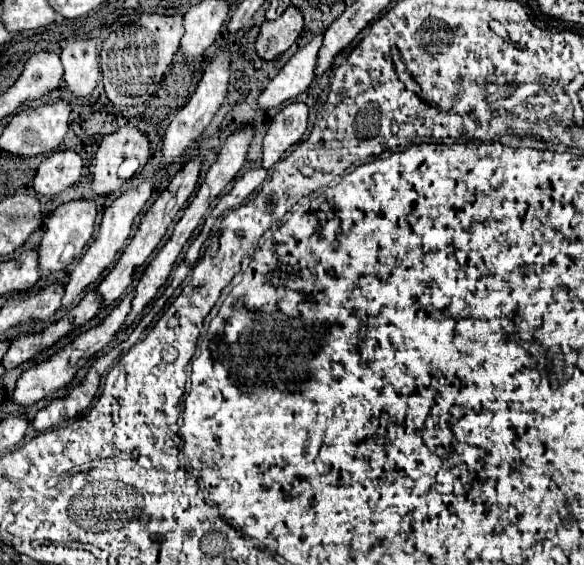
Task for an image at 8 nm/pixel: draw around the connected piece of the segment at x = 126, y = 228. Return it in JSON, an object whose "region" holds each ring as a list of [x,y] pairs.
{"region":[[[145,180],[145,182],[141,182],[137,188],[133,188],[133,190],[125,192],[125,194],[121,194],[121,196],[103,212],[103,220],[101,220],[99,234],[97,234],[95,242],[87,248],[85,256],[79,260],[79,264],[77,264],[75,270],[73,270],[73,274],[69,276],[71,280],[65,284],[65,296],[63,296],[63,300],[61,300],[61,306],[63,306],[63,308],[69,308],[69,306],[75,302],[75,298],[77,298],[79,294],[83,294],[91,284],[97,284],[97,282],[101,280],[103,272],[113,264],[115,254],[127,244],[129,234],[131,234],[131,228],[133,228],[133,220],[135,220],[135,216],[141,212],[141,208],[147,204],[147,200],[151,198],[151,192],[153,192],[153,186],[151,186],[149,180]]]}

